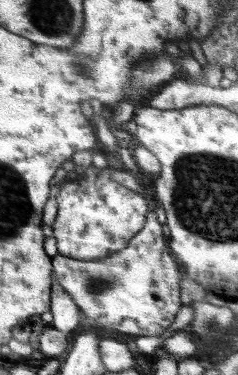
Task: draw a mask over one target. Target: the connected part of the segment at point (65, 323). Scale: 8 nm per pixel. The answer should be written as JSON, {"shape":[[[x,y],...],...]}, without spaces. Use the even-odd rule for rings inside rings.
{"shape":[[[59,280],[54,282],[53,304],[51,305],[51,312],[54,317],[52,325],[57,330],[65,331],[65,333],[71,333],[73,329],[82,325],[81,313],[84,313],[84,311],[73,297],[63,289]]]}

